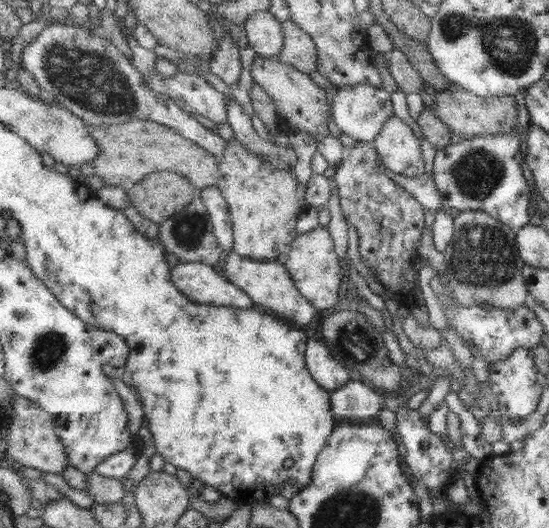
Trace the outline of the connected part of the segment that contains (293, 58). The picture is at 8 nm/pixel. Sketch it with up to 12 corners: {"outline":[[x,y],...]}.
{"outline":[[282,22],[284,46],[275,58],[306,74],[318,72],[312,36]]}

